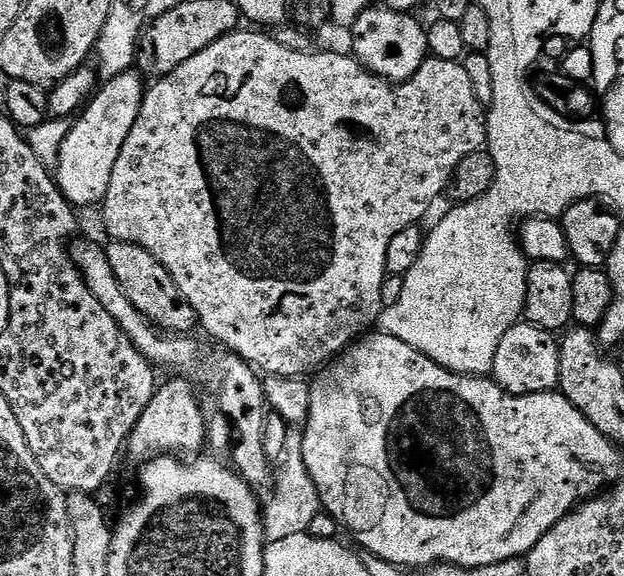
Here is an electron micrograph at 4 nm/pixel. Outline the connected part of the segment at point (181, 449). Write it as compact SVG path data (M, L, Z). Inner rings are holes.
M181 376L170 379L170 382L162 381L158 385L151 396L151 404L143 408L143 416L139 416L135 428L129 433L127 454L137 464L144 464L162 456L197 456L204 451L201 449L206 449L207 414L203 406L201 410L201 402L193 391L194 383Z

